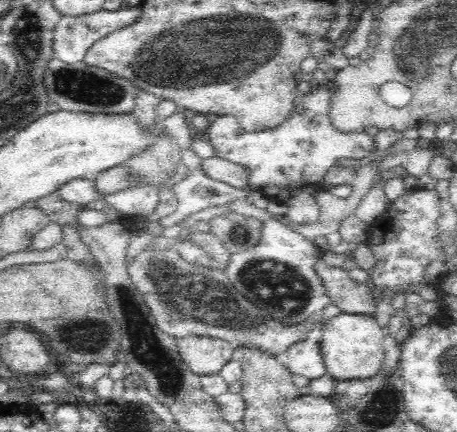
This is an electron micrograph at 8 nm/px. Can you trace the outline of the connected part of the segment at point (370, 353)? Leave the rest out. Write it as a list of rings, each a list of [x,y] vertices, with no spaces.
[[[372,314],[337,315],[317,334],[327,373],[335,381],[366,381],[376,377],[384,365],[385,336]]]

